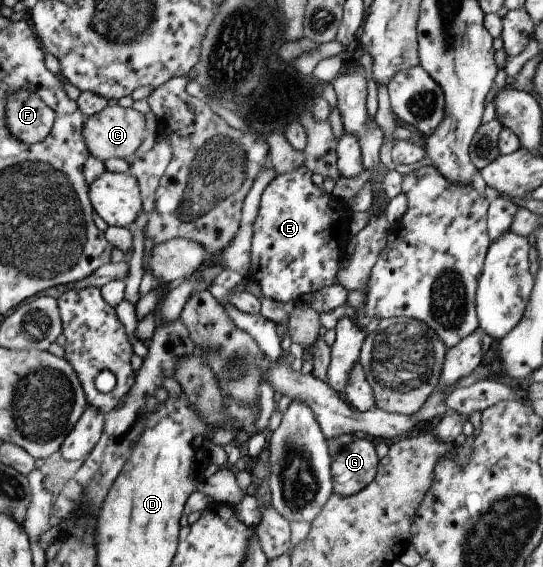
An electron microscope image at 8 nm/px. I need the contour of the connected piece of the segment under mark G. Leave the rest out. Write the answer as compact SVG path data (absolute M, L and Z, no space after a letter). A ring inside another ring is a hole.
M344 434L328 440L332 458L333 493L346 497L362 491L374 478L379 464L373 441Z

